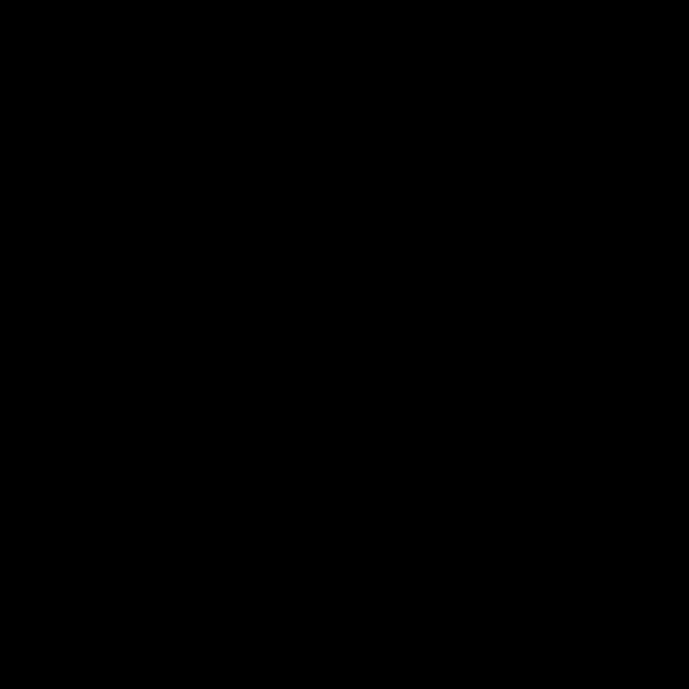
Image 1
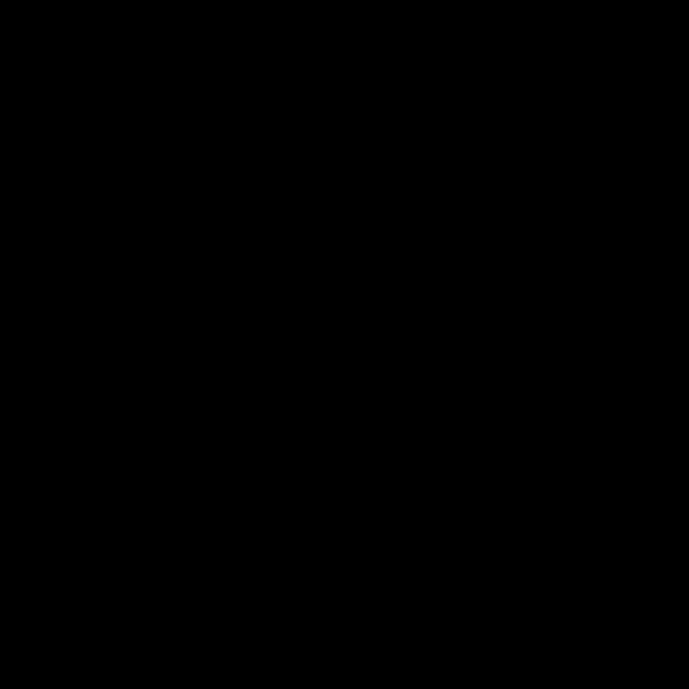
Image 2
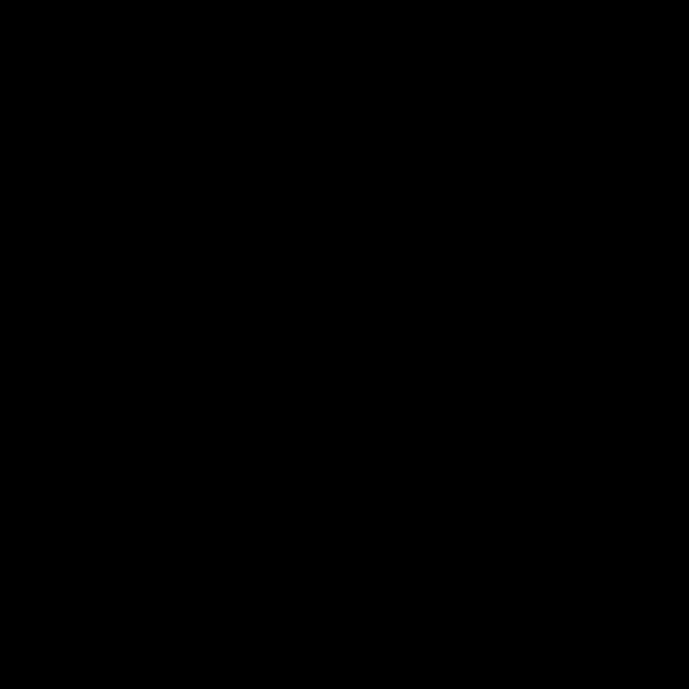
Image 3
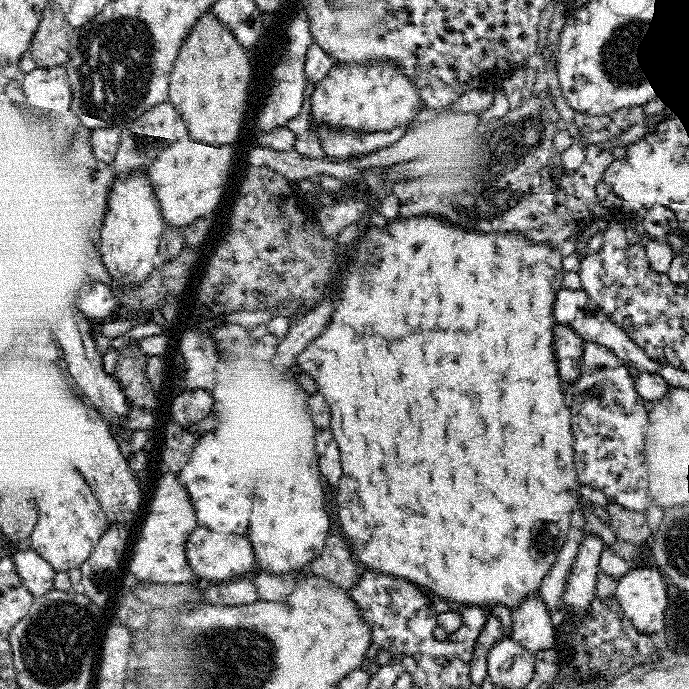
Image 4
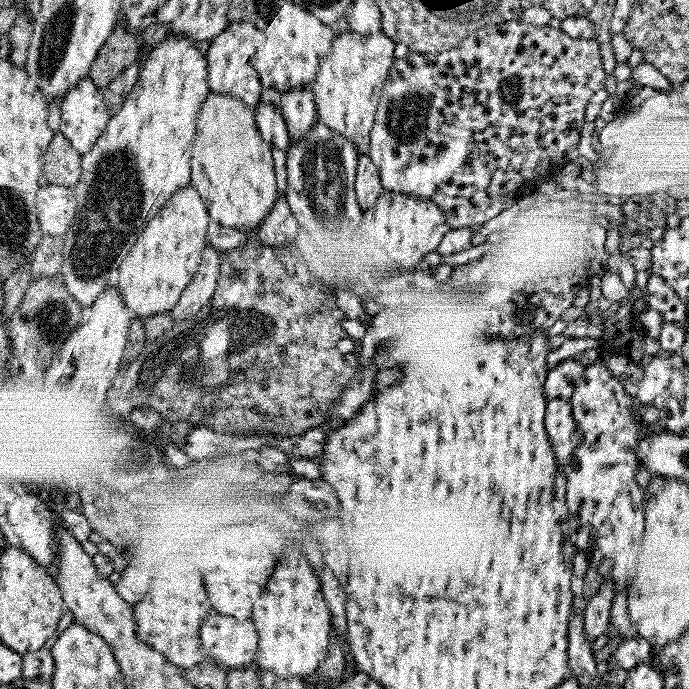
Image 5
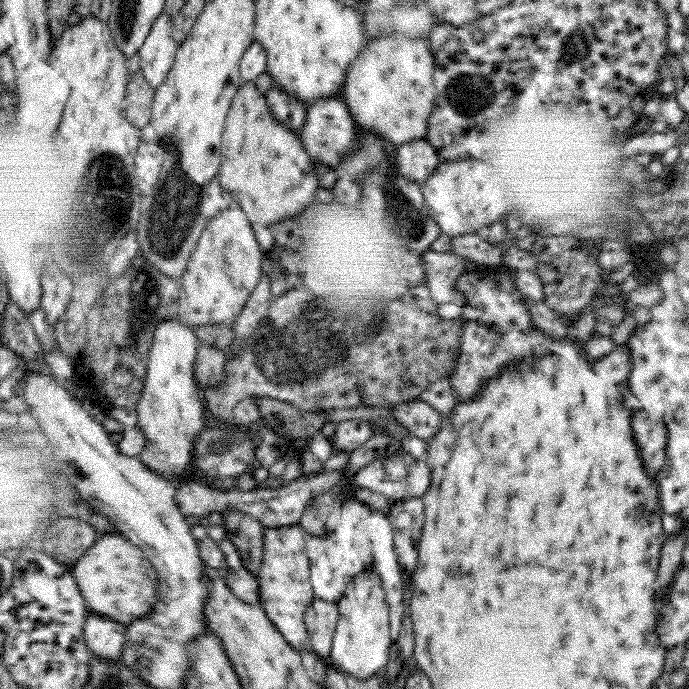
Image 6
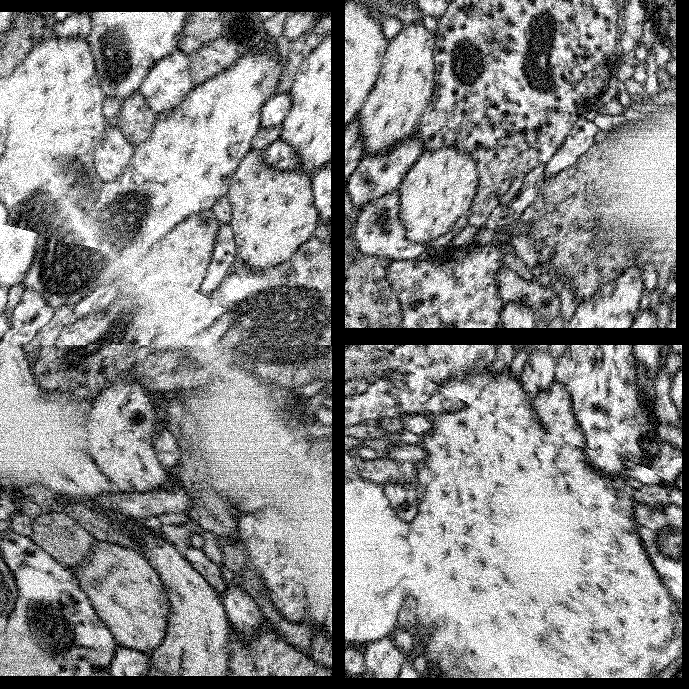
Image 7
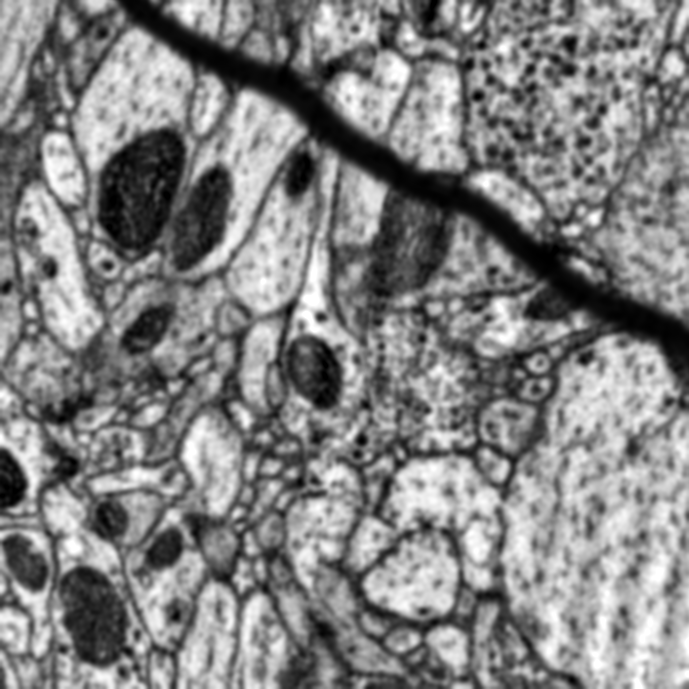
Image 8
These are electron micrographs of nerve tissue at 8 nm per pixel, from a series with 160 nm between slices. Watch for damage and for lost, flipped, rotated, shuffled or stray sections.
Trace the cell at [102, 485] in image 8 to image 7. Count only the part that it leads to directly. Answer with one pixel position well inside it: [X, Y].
[174, 501]

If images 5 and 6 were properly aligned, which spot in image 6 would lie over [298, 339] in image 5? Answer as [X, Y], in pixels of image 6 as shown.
[387, 308]

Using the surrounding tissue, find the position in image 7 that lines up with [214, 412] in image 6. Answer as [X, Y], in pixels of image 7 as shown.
[174, 398]

